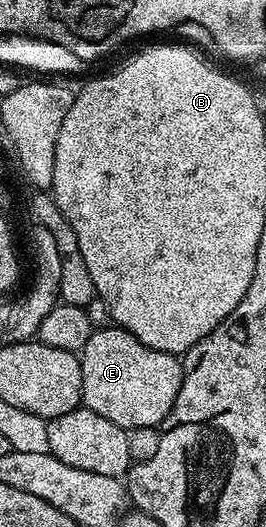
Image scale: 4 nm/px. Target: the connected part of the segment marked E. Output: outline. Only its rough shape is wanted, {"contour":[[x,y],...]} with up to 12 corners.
{"contour":[[113,324],[78,357],[83,405],[122,429],[159,427],[184,375]]}

